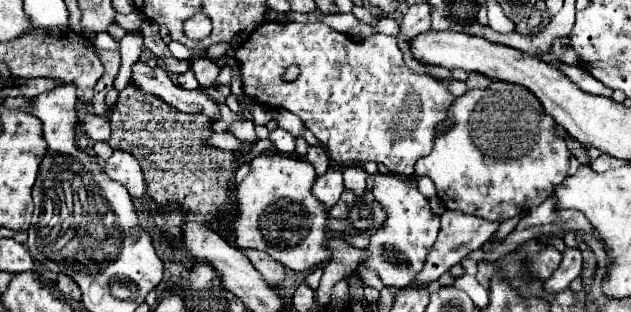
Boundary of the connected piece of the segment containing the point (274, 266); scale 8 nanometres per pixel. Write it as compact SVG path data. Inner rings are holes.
M239 250L239 252L243 252L251 260L255 270L265 278L267 284L279 286L283 282L285 268L277 260L273 260L269 254L265 254L261 250Z

